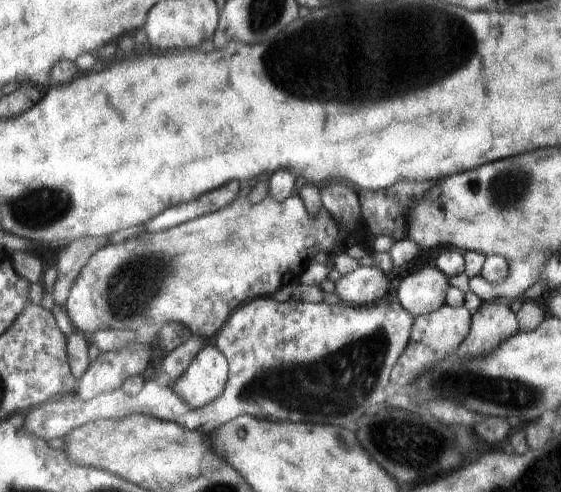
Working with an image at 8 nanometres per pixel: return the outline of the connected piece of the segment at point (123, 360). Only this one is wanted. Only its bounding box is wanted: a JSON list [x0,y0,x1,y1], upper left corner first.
[79,342,151,401]

